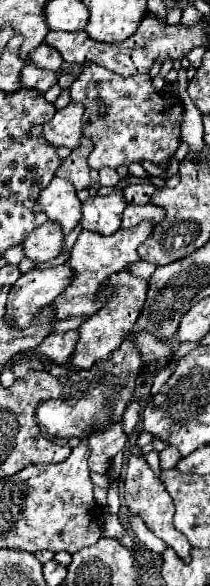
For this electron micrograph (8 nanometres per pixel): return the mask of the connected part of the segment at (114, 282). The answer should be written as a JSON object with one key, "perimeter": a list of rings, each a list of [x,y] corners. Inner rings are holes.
{"perimeter":[[[122,271],[122,273],[116,273],[116,277],[114,275],[110,277],[110,285],[112,285],[112,289],[116,289],[116,295],[108,297],[106,305],[80,327],[80,341],[70,359],[74,369],[90,369],[96,361],[110,359],[112,351],[116,351],[120,347],[120,343],[126,339],[126,335],[132,331],[132,327],[144,307],[146,293],[148,293],[148,279],[134,277],[132,273]]]}

